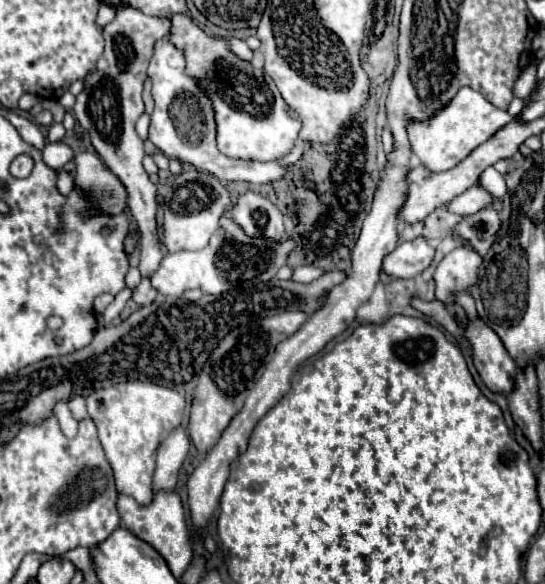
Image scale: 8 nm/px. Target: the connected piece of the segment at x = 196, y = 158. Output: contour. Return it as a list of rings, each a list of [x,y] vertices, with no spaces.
[[[160,38],[154,46],[154,56],[148,66],[148,78],[152,80],[152,98],[154,98],[154,112],[152,112],[152,122],[150,122],[150,140],[160,148],[168,158],[178,158],[180,162],[188,162],[196,166],[202,172],[210,172],[212,176],[226,180],[226,182],[250,182],[250,184],[272,184],[282,180],[290,168],[282,166],[278,162],[248,162],[248,160],[232,160],[224,156],[218,146],[216,146],[216,120],[214,120],[214,110],[212,110],[212,100],[204,90],[198,86],[196,78],[188,76],[184,70],[184,54],[180,54],[180,48],[172,46],[168,38]]]

